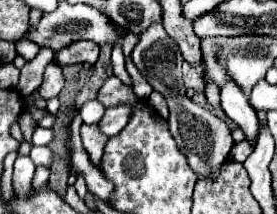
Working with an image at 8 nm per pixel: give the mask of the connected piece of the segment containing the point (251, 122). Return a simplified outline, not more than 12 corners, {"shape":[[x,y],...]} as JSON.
{"shape":[[230,77],[220,91],[220,107],[246,139],[256,139],[256,111]]}

